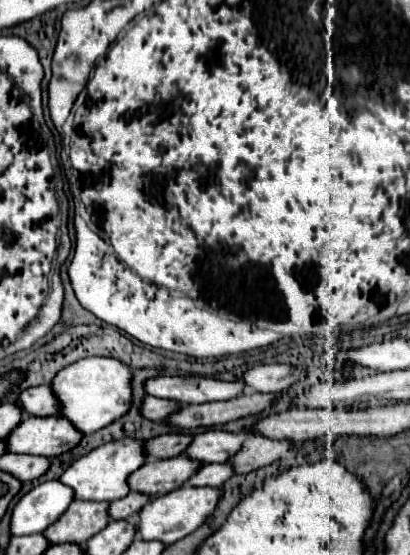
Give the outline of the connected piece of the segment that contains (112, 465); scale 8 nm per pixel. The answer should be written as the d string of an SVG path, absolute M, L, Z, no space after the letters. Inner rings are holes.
M129 436L101 444L87 456L73 462L59 480L75 490L77 500L107 500L107 502L119 500L129 494L129 472L135 472L137 468L141 468L141 464L147 462L147 456L145 452L141 452L141 448L145 448L145 440Z

